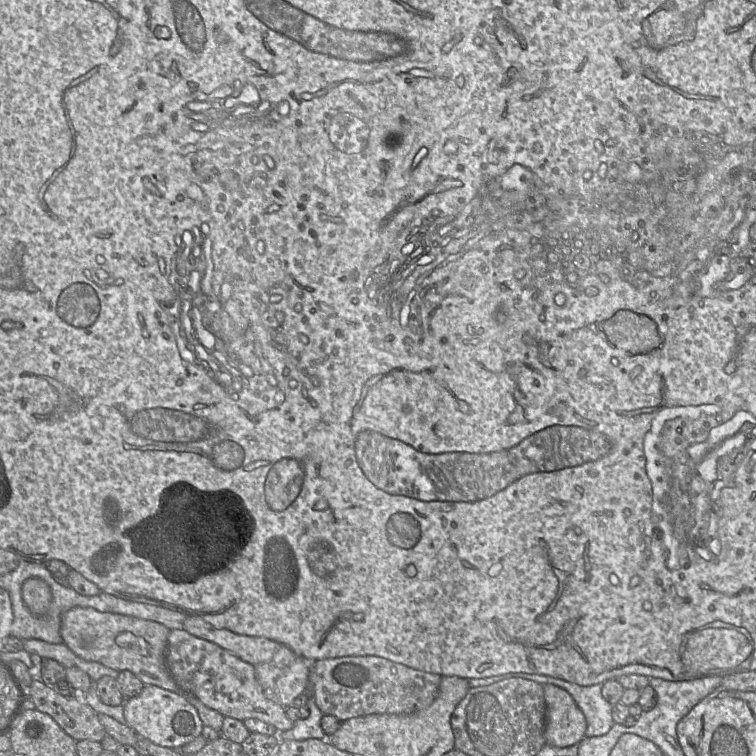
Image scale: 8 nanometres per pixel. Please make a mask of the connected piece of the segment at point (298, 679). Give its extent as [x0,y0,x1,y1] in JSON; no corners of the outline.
[255,647,310,708]

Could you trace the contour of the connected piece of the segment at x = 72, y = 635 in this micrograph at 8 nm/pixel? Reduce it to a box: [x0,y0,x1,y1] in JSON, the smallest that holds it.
[60,607,224,732]

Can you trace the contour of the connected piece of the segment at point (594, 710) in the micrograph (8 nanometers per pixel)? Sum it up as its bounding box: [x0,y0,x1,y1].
[470,673,614,737]

